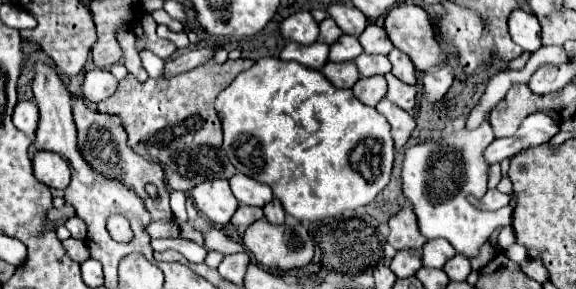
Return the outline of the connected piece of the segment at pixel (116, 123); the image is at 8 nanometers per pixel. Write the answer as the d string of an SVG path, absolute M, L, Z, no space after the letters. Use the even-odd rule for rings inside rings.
M79 98L73 102L73 118L77 124L77 146L83 154L83 158L89 162L89 166L105 176L105 178L113 178L123 182L127 188L131 188L133 192L137 192L137 196L143 200L147 212L151 214L151 220L173 220L173 212L169 208L169 190L165 184L165 172L157 162L149 162L143 160L139 154L135 154L129 146L127 146L127 134L121 126L121 120L117 116L109 116L109 114L99 114L97 110L91 110L89 106L85 106L85 102ZM153 182L159 188L159 202L153 202L147 192L145 192L145 184Z

